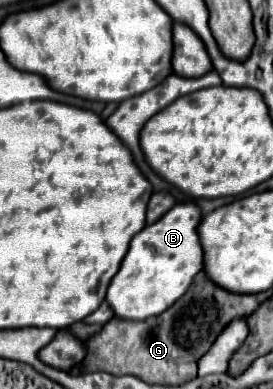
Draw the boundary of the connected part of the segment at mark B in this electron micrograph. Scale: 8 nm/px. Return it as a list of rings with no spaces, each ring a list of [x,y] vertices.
[[[193,202],[175,204],[161,220],[145,226],[133,236],[129,252],[125,254],[123,264],[113,276],[105,296],[115,318],[145,320],[149,316],[157,316],[187,292],[193,276],[201,270],[203,252],[197,240],[199,222],[201,212]]]

